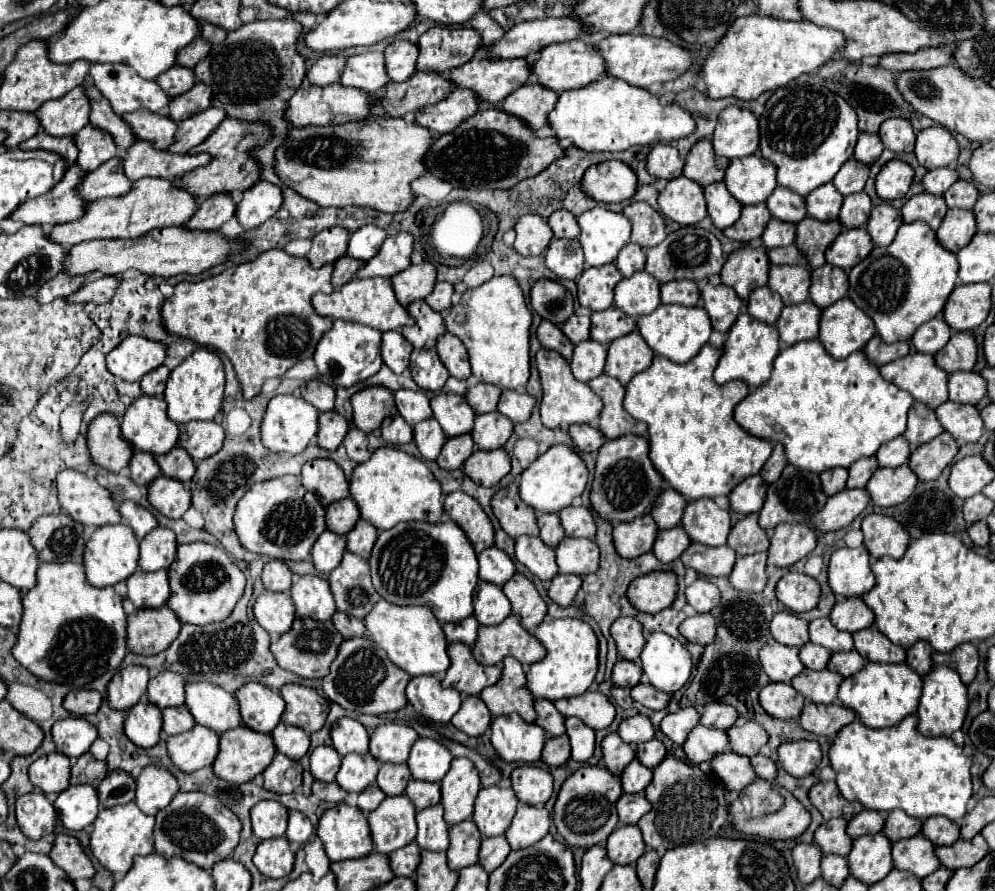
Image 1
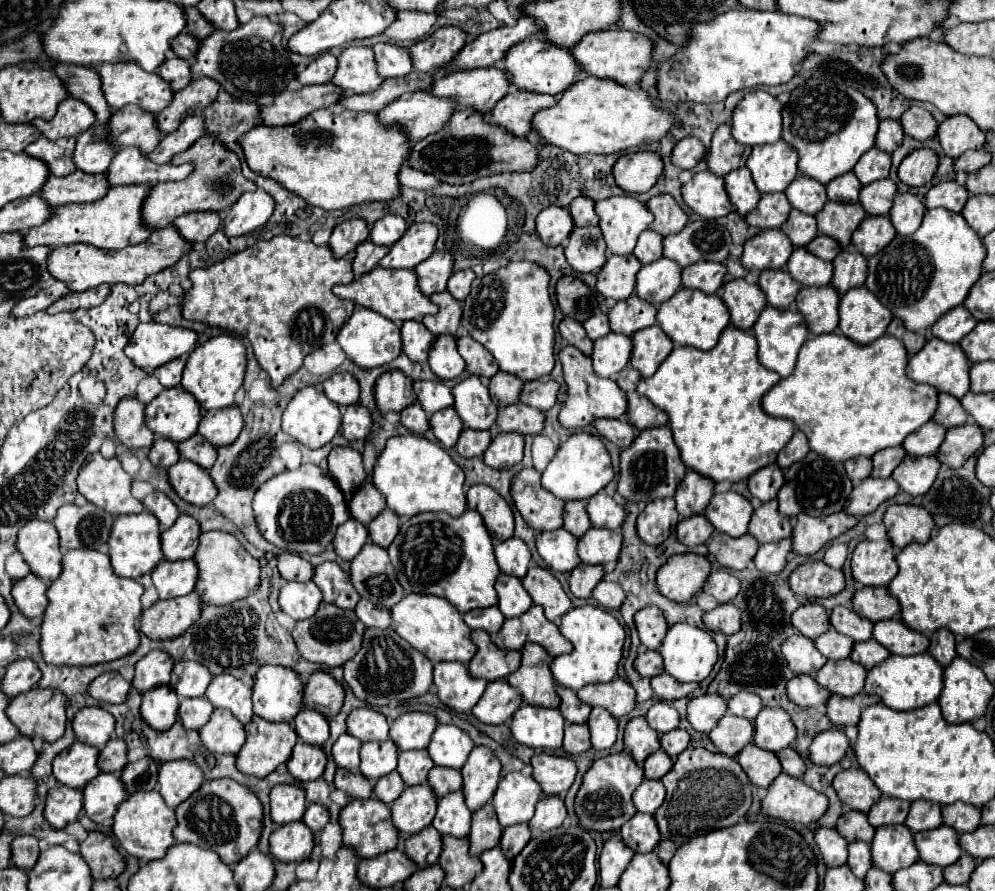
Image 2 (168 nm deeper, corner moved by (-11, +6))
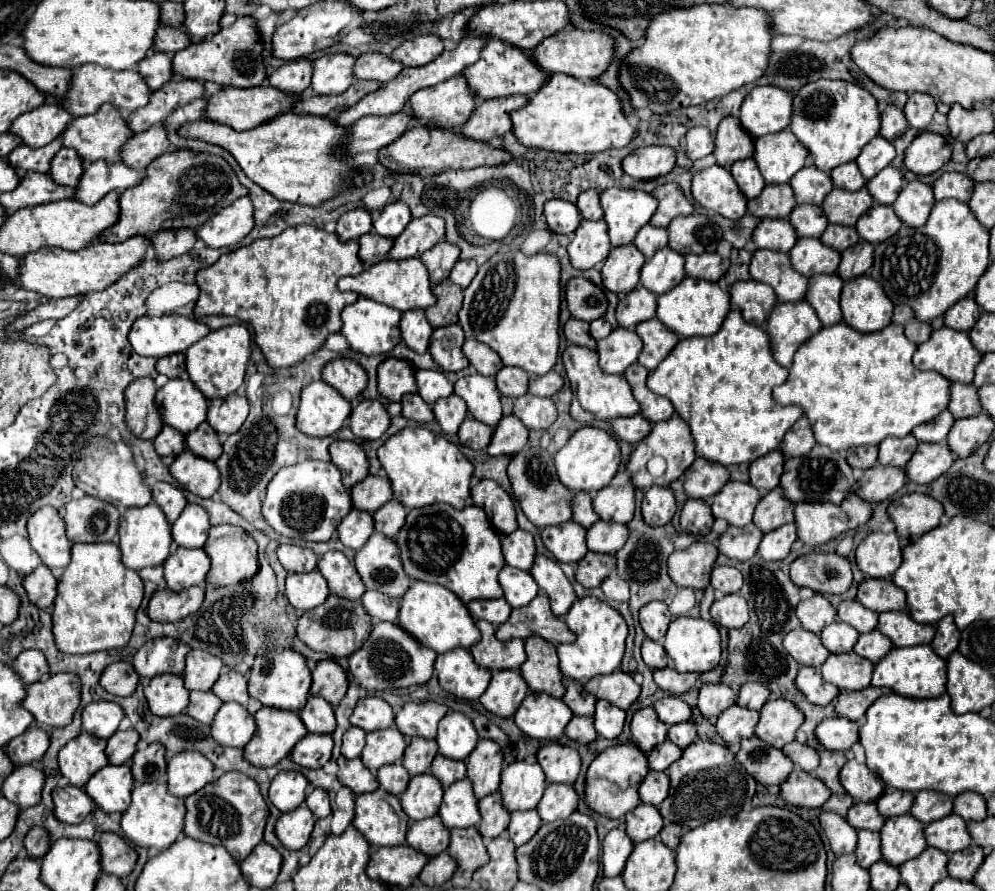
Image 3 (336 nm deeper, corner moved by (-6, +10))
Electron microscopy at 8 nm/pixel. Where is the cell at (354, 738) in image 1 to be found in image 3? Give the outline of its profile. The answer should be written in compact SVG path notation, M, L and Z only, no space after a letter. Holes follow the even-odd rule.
M365 697L365 699L359 699L351 715L351 725L357 725L365 731L389 729L389 727L395 727L395 715L391 705L381 697Z

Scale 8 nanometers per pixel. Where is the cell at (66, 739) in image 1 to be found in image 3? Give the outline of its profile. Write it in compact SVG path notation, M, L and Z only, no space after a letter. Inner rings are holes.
M95 701L83 709L81 717L83 717L83 731L101 739L109 739L117 731L125 713L113 701Z

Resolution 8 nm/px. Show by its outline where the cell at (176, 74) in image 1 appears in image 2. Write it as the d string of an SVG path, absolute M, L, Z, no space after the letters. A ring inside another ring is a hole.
M170 57L164 61L164 65L160 65L158 69L160 77L166 79L172 87L172 91L180 91L184 89L190 81L192 81L192 71L188 61L180 59L180 57Z

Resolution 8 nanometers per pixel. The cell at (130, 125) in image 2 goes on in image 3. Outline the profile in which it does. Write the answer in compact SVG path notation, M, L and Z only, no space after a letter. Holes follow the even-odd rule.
M101 105L99 111L93 115L75 117L69 123L69 127L61 133L63 147L75 149L83 163L93 163L99 159L103 159L107 163L119 161L119 149L121 149L123 141L127 141L129 137L131 137L131 133L127 133L127 125L123 125L123 117L113 105Z

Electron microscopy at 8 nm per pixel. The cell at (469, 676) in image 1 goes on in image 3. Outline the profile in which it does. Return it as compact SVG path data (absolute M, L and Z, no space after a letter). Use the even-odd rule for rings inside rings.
M477 621L477 627L483 637L479 643L471 647L471 655L479 665L497 671L497 669L519 669L525 663L527 655L523 639L499 641L495 637L495 627L487 621Z

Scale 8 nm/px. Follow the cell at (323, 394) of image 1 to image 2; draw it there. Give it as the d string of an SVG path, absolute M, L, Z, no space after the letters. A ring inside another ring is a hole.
M336 373L322 381L322 391L330 401L334 401L340 407L348 407L358 401L358 381L348 373Z

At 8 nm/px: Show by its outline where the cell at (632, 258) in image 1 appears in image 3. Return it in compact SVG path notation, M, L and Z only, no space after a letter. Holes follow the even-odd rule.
M645 225L643 229L639 229L637 237L635 237L635 245L637 249L649 259L651 255L655 255L655 251L667 247L667 229L663 227L653 227L653 225Z

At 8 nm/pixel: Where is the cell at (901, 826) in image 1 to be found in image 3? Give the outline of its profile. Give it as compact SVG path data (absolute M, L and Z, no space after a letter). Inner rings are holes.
M921 791L915 795L913 807L911 807L911 815L917 817L921 823L931 823L937 819L943 819L947 815L951 815L953 811L953 799L949 803L951 797L943 795L943 793L927 793Z

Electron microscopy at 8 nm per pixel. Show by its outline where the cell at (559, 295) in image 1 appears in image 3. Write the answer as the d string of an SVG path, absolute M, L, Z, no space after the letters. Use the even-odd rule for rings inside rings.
M577 277L567 283L567 307L575 319L583 321L595 321L607 313L609 301L605 297L605 291L591 283L589 279Z

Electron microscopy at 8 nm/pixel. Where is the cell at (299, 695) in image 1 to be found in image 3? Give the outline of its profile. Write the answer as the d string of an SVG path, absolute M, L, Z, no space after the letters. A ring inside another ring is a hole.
M333 659L319 661L317 667L313 669L311 695L321 695L333 707L337 707L343 695L347 693L347 685L349 685L349 679L345 669Z

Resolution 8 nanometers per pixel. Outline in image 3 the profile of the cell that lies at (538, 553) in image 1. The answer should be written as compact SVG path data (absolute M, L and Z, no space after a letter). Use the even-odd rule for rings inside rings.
M565 521L561 525L545 527L541 537L545 547L555 555L557 561L563 563L577 563L587 555L585 543L585 529L575 521Z

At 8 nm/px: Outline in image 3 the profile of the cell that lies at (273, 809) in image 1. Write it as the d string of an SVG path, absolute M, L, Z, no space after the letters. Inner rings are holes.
M281 771L269 787L269 799L281 813L287 813L305 801L307 787L309 787L309 781L303 773Z

